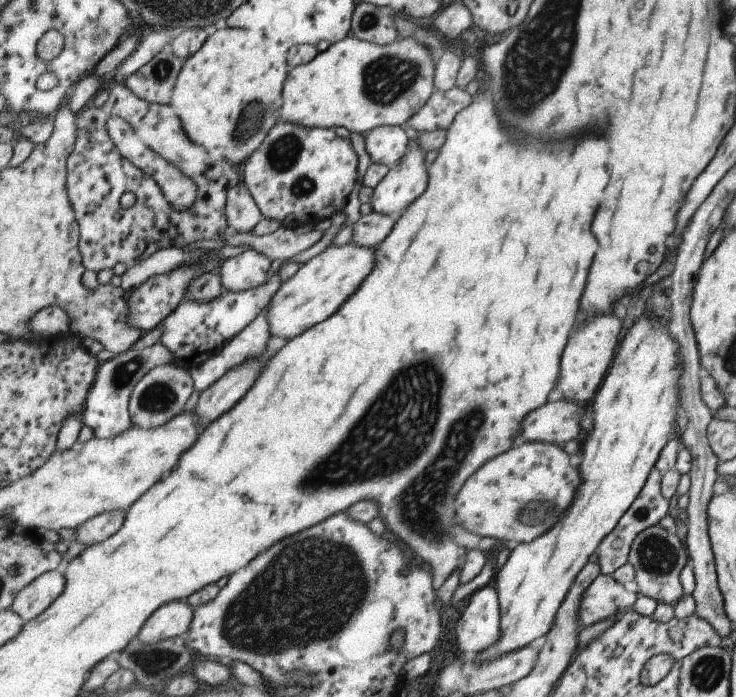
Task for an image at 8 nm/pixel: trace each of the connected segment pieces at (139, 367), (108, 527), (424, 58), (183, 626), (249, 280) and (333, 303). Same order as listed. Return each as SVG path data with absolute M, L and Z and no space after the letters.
M157 342L149 348L139 348L135 344L126 353L101 363L82 416L84 424L94 430L94 438L110 439L135 426L129 410L133 389L146 374L154 368L165 365L181 366L181 356L168 349L163 342Z
M113 511L104 512L94 516L79 528L76 528L76 539L73 542L80 542L87 547L107 540L115 532L119 532L126 519L126 512Z
M351 34L346 36L345 39L334 43L329 46L325 51L321 51L317 58L314 58L311 62L303 63L301 66L296 66L290 71L291 78L286 80L285 88L283 89L284 103L281 109L281 118L279 121L284 121L285 123L293 123L296 125L301 125L307 128L323 127L328 129L345 127L350 132L359 133L362 136L366 136L375 128L383 125L391 126L401 126L405 124L407 120L412 119L422 108L427 104L427 101L431 98L433 91L436 86L434 83L436 64L437 61L431 57L430 50L423 44L417 42L415 38L401 39L399 36L397 44L381 46L378 44L373 44L369 41L361 40L359 37Z
M187 600L167 604L167 608L159 608L159 612L151 616L147 628L143 628L139 638L149 646L187 634L194 622L194 609Z
M249 249L221 262L219 274L225 291L246 291L259 288L269 278L274 260L258 250Z
M353 242L342 246L331 245L310 259L291 280L280 286L269 304L272 336L291 340L339 312L339 308L362 287L367 276L375 270L378 258L378 250L375 248L377 247L359 246Z

